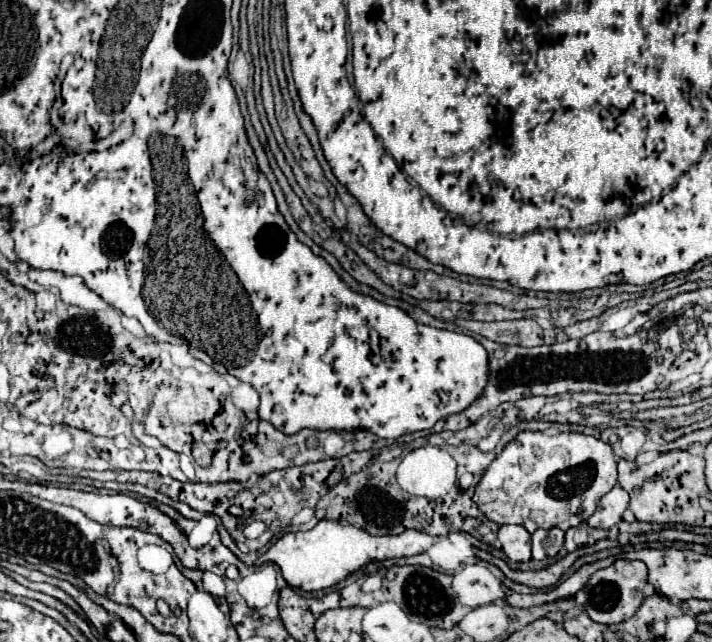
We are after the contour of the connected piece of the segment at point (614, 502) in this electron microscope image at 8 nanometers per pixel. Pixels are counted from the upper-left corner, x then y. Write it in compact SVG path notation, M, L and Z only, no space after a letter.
M615 485L609 493L605 493L599 501L597 511L587 519L589 527L597 529L611 529L615 523L621 521L623 511L629 507L629 495L619 485Z

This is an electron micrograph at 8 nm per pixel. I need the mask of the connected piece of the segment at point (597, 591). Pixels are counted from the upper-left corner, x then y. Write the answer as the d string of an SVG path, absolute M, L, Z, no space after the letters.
M617 559L607 569L601 569L591 575L585 591L589 593L589 603L585 605L587 615L597 623L621 623L635 615L635 611L641 607L645 595L643 587L647 583L647 565L643 561L629 561L629 559Z

